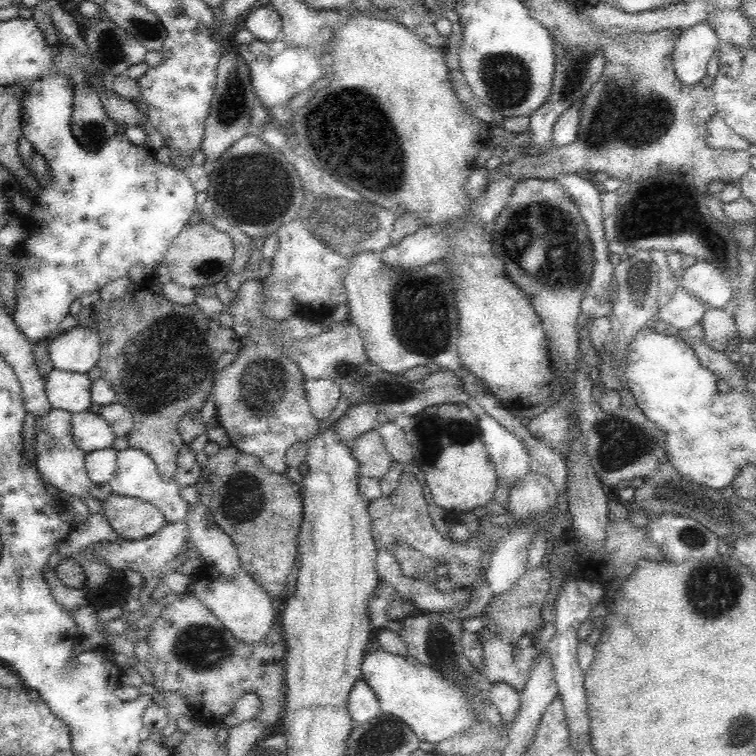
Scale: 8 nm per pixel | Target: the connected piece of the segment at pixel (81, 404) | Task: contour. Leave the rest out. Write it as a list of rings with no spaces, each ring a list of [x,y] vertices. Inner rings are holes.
[[[52,370],[45,376],[45,391],[50,407],[73,415],[88,412],[93,403],[92,383],[87,373]]]

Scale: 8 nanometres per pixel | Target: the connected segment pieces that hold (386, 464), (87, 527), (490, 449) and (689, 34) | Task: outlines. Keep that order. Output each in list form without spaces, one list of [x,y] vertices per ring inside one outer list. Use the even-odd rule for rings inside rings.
[[[378,428],[364,432],[347,445],[356,458],[360,477],[380,479],[388,472],[394,461],[385,449]]]
[[[104,513],[90,514],[86,519],[68,534],[67,538],[58,543],[57,550],[62,559],[72,557],[72,554],[86,550],[98,542],[118,541],[123,538],[114,531]]]
[[[474,410],[478,428],[489,459],[495,464],[497,475],[510,487],[529,470],[528,451],[524,444],[494,417]]]
[[[708,23],[681,31],[672,58],[676,77],[686,85],[698,84],[706,76],[706,64],[718,50],[721,40]]]

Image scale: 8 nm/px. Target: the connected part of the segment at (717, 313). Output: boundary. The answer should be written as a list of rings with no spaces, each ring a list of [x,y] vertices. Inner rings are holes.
[[[707,307],[700,323],[704,332],[702,340],[714,350],[728,352],[737,340],[735,319],[724,309]]]

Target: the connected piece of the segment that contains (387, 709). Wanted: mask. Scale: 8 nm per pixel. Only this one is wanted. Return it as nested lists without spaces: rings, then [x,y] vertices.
[[[374,648],[364,656],[361,664],[363,680],[376,694],[381,712],[403,720],[422,742],[438,745],[452,738],[470,724],[474,711],[466,693],[440,672],[407,655],[394,655]]]

